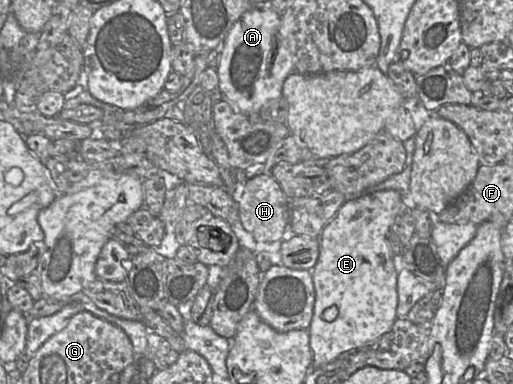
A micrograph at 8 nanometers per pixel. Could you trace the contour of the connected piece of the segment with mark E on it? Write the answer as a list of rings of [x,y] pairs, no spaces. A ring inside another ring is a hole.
[[[396,190],[369,191],[356,199],[346,200],[323,228],[319,237],[319,256],[311,270],[315,291],[313,316],[308,329],[312,367],[330,363],[344,352],[360,350],[391,330],[397,319],[398,272],[389,244],[389,232],[402,205],[402,196]],[[331,306],[337,308],[338,315],[329,322],[324,319],[324,311]]]

